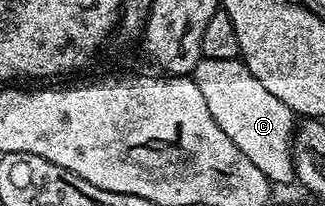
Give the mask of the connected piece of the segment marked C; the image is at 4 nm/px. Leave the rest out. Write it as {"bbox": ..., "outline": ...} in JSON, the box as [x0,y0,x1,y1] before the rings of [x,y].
{"bbox":[191,57,295,186],"outline":[[[202,57],[201,62],[193,68],[191,76],[199,87],[199,91],[203,91],[203,99],[207,103],[207,108],[210,109],[211,116],[215,118],[215,123],[219,123],[219,127],[223,127],[227,139],[231,139],[231,143],[235,143],[235,147],[239,147],[239,151],[243,151],[243,155],[247,155],[247,159],[251,159],[251,163],[255,163],[255,167],[259,167],[259,171],[263,171],[263,175],[267,175],[267,179],[272,181],[274,186],[294,184],[295,115],[291,111],[291,107],[287,107],[287,103],[275,99],[275,95],[271,95],[271,91],[267,91],[267,87],[263,87],[263,83],[259,83],[259,79],[255,79],[255,75],[251,75],[251,71],[240,59]]]}

